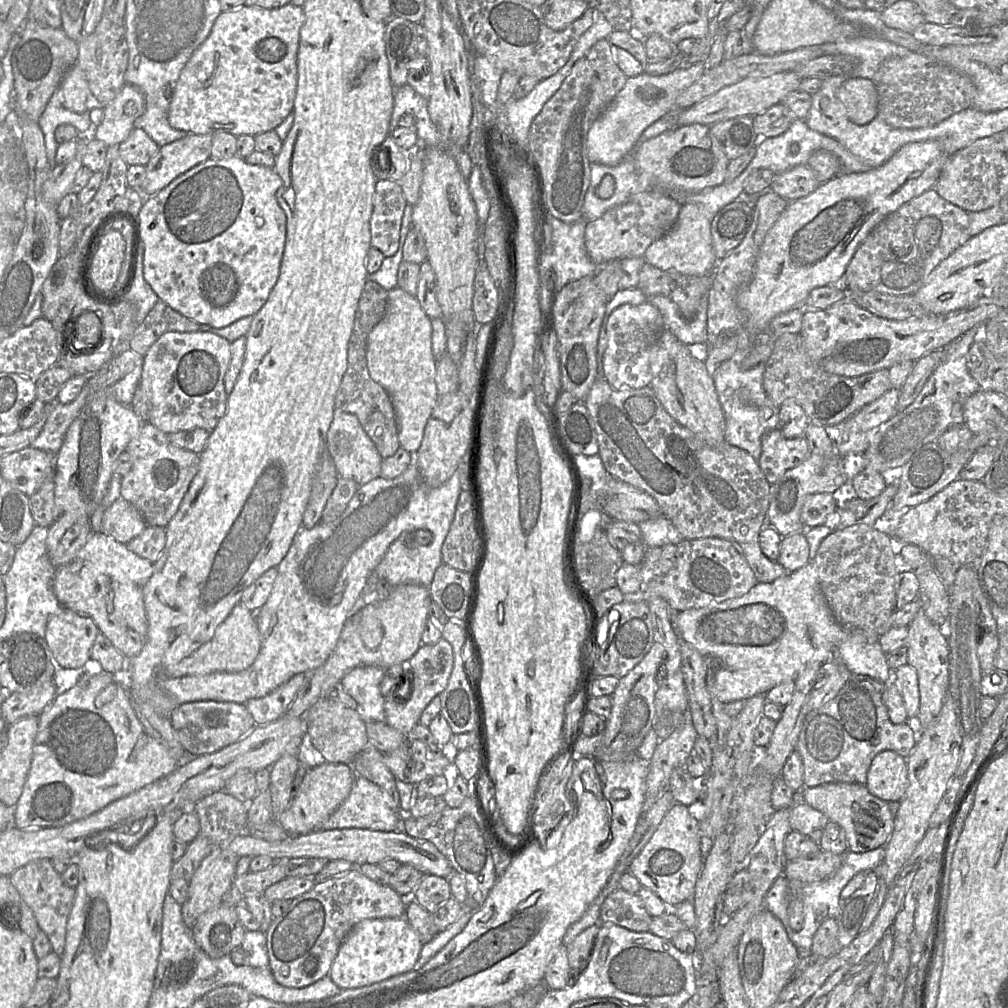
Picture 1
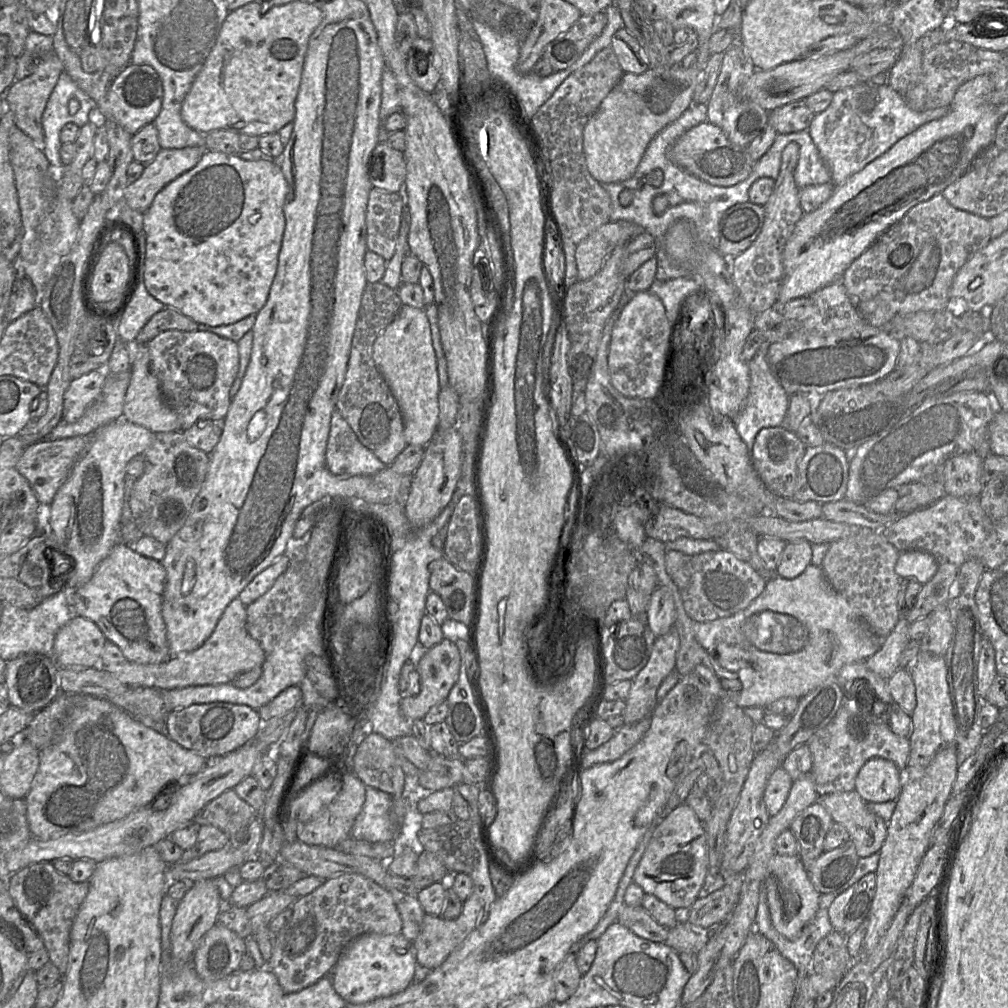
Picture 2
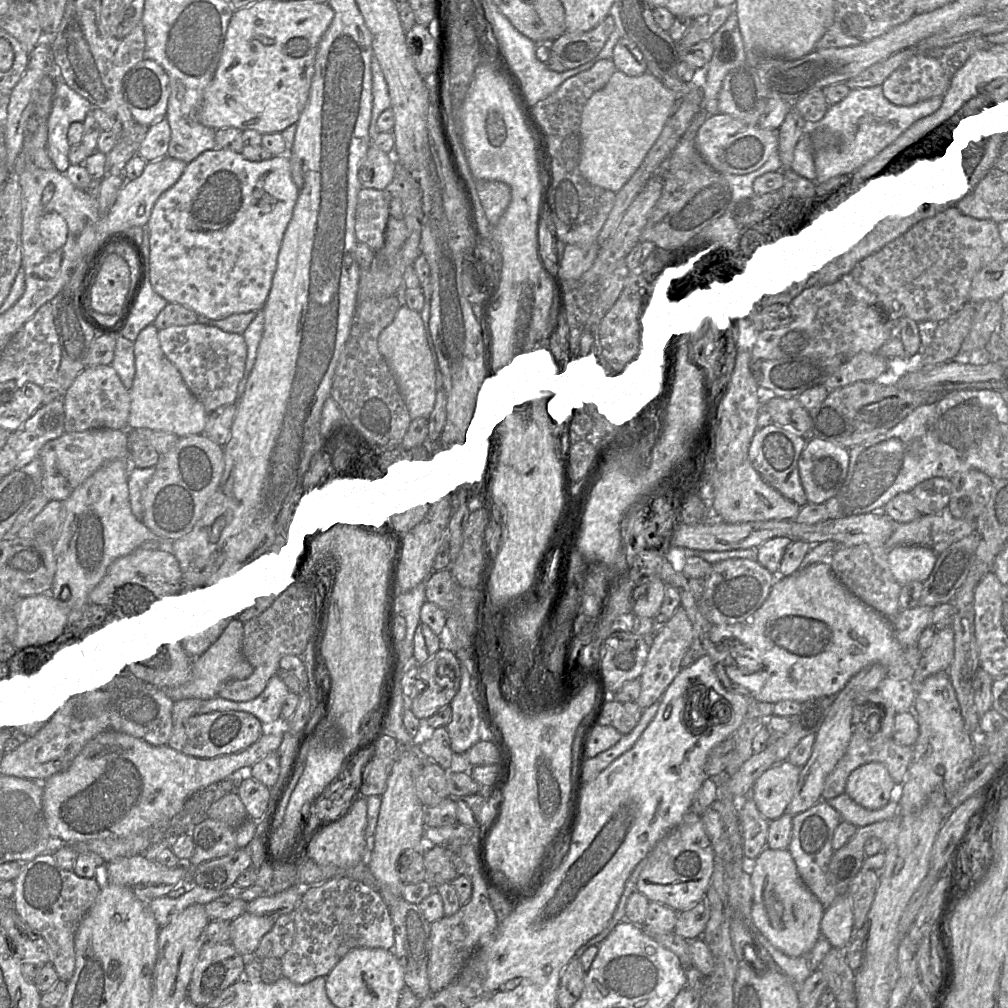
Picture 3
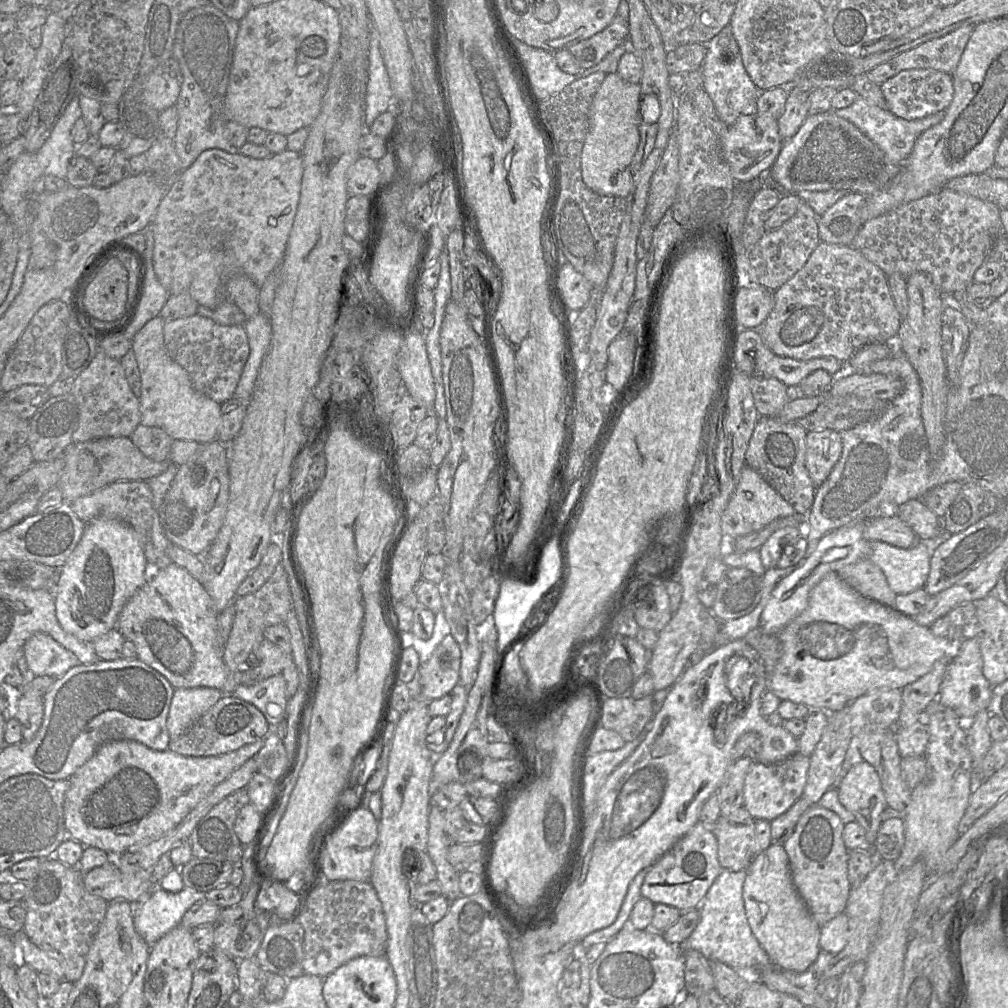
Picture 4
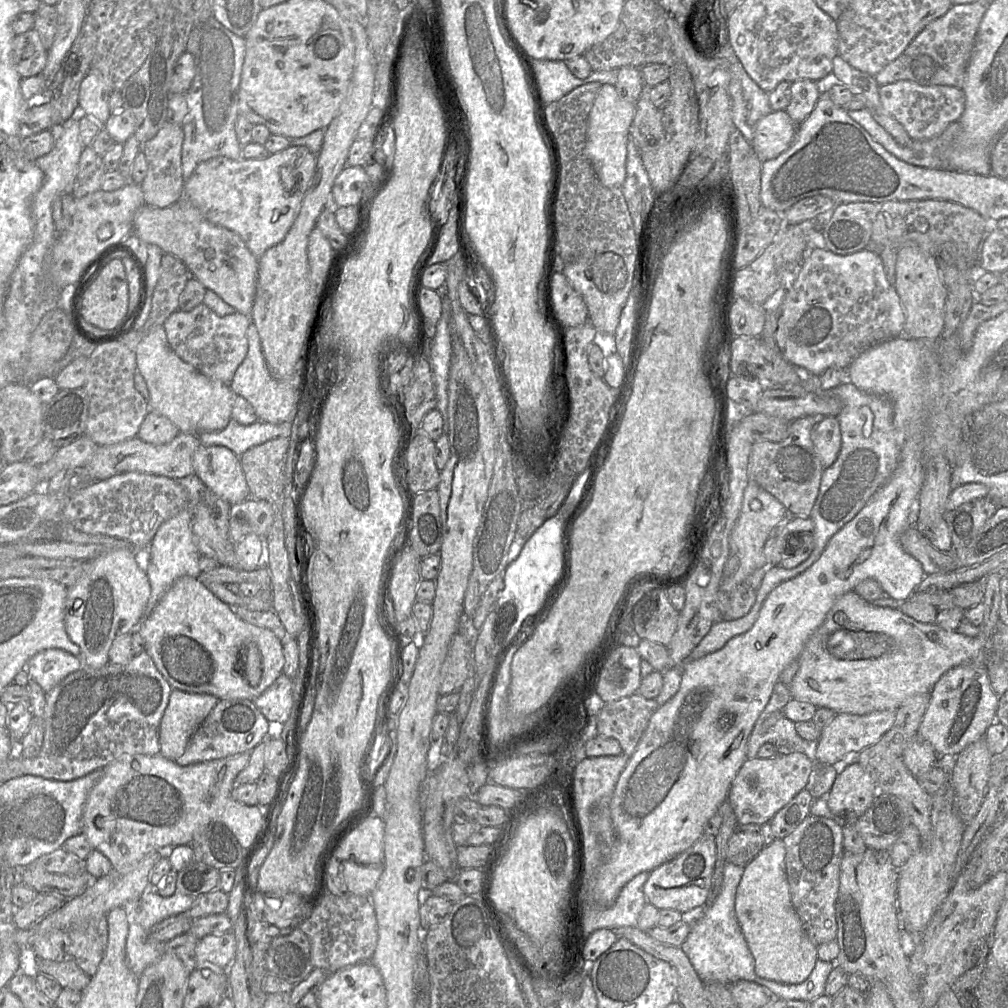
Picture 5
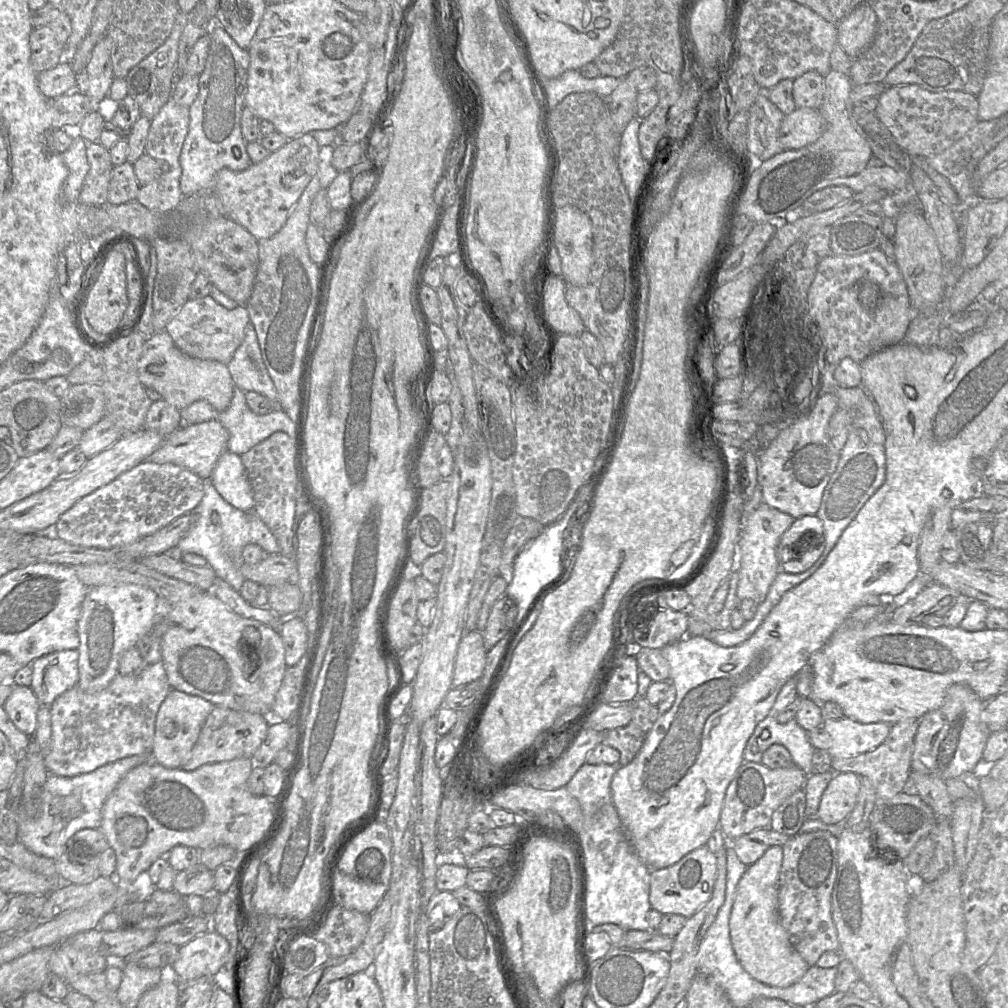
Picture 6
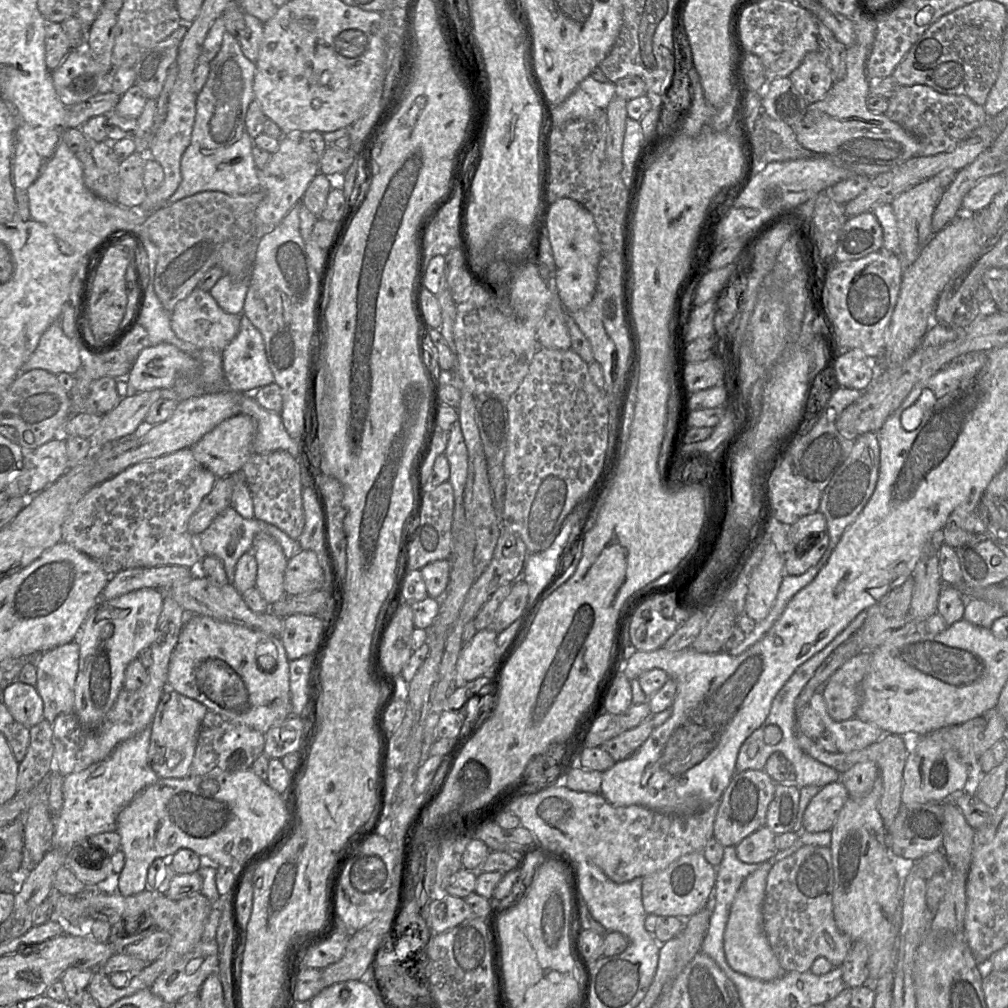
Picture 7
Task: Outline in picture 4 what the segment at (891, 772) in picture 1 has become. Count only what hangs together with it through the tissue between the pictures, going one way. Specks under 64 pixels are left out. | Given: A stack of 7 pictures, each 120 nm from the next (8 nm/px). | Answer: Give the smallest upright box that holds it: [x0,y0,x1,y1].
[836,761,888,847]

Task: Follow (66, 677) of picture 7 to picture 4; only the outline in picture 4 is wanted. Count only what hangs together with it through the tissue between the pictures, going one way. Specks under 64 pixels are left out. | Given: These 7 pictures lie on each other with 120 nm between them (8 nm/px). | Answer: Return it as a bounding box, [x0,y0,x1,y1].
[23,632,80,678]

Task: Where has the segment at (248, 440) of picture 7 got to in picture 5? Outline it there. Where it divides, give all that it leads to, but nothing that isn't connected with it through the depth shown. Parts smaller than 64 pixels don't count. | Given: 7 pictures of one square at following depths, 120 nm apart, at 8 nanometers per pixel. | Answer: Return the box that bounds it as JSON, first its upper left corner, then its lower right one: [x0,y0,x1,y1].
[74,432,200,484]

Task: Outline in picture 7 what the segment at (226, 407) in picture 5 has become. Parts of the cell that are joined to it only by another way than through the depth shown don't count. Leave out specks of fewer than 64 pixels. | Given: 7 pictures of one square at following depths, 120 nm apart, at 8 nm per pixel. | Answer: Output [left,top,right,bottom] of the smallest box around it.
[126,343,199,393]

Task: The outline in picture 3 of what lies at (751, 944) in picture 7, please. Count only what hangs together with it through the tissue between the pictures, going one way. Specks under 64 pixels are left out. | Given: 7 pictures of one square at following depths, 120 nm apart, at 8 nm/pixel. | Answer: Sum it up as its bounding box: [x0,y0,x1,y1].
[748,847,824,957]

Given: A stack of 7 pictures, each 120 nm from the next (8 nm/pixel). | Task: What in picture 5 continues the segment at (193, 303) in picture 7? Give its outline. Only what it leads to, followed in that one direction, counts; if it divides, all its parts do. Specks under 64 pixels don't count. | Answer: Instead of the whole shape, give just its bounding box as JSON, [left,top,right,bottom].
[164,303,251,385]

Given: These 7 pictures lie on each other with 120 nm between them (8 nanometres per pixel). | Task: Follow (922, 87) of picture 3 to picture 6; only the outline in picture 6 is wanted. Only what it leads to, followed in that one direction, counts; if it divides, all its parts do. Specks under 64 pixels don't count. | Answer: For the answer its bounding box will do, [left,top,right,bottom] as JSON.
[875,84,978,156]

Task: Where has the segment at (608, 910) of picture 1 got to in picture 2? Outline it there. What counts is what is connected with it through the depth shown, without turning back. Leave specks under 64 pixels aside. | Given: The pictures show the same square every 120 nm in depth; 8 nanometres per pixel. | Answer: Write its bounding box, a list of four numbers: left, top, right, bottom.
[617,905,669,943]

